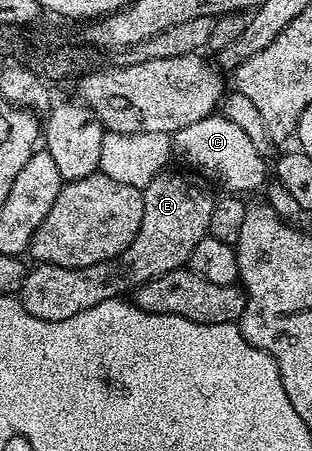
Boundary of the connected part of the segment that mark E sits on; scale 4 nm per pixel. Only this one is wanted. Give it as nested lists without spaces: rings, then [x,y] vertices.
[[[170,172],[157,173],[142,190],[144,219],[140,219],[140,231],[136,231],[136,239],[128,243],[119,257],[79,269],[35,264],[27,272],[24,287],[16,295],[24,311],[45,321],[72,319],[72,315],[80,315],[80,311],[96,307],[96,303],[133,294],[139,285],[168,271],[183,268],[189,262],[196,243],[210,232],[215,198],[209,197],[196,182]]]

